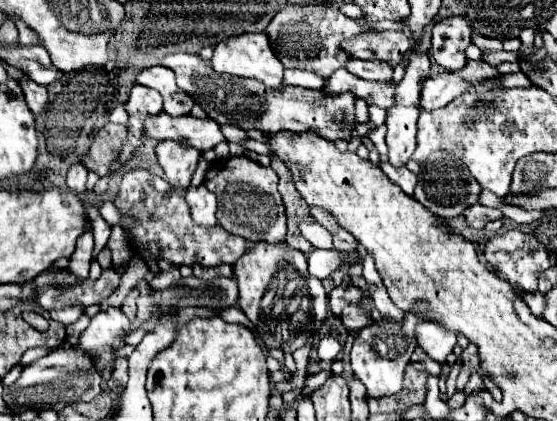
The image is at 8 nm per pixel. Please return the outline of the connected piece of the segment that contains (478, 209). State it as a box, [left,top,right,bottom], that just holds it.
[464,204,504,230]

